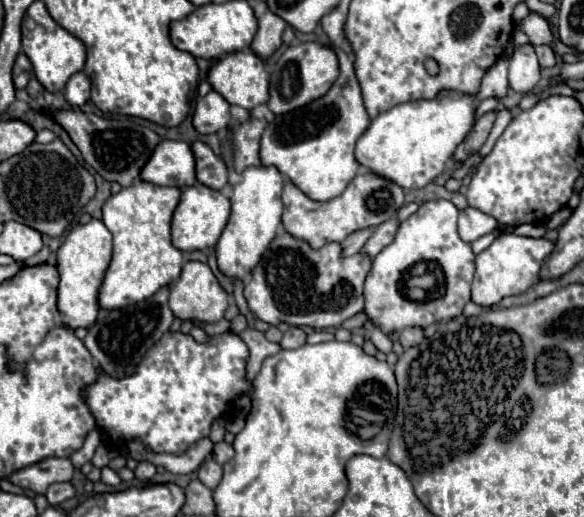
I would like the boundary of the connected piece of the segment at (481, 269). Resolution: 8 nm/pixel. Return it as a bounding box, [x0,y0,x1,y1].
[472,234,554,310]

